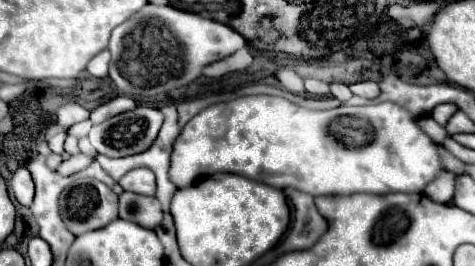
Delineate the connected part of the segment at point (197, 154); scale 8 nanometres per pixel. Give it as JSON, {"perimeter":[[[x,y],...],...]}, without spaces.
{"perimeter":[[[246,95],[246,97],[238,97],[238,99],[234,99],[234,101],[226,101],[226,103],[216,103],[216,105],[210,105],[210,107],[206,107],[206,109],[202,109],[198,115],[194,115],[186,125],[184,125],[184,129],[182,129],[182,133],[178,135],[178,139],[176,139],[176,143],[174,143],[174,151],[172,151],[172,165],[170,165],[170,179],[174,181],[174,185],[178,187],[178,189],[182,189],[182,187],[186,187],[186,185],[193,185],[196,183],[196,179],[203,179],[204,177],[209,177],[214,173],[218,173],[218,171],[226,171],[226,173],[235,173],[244,175],[244,177],[248,177],[248,179],[254,179],[254,181],[258,181],[258,183],[266,183],[266,185],[270,185],[270,187],[276,187],[276,189],[286,189],[286,187],[292,187],[292,189],[298,189],[298,191],[302,191],[302,193],[308,193],[308,195],[312,195],[312,197],[322,197],[322,195],[354,195],[354,193],[374,193],[374,195],[384,195],[384,193],[422,193],[424,191],[424,187],[426,187],[426,183],[430,183],[430,179],[434,179],[434,175],[438,175],[438,171],[442,171],[442,163],[440,163],[440,155],[438,155],[438,149],[436,149],[436,143],[416,125],[416,119],[406,111],[406,109],[402,109],[402,107],[398,107],[398,105],[394,105],[394,103],[382,103],[382,105],[374,105],[372,109],[368,109],[368,111],[374,111],[374,141],[372,143],[368,143],[368,145],[364,145],[364,147],[344,147],[344,145],[340,145],[330,133],[328,133],[328,119],[326,119],[326,111],[310,111],[310,109],[306,109],[306,107],[300,107],[300,105],[294,105],[294,103],[290,103],[288,99],[282,99],[282,97],[272,97],[272,95]]]}

